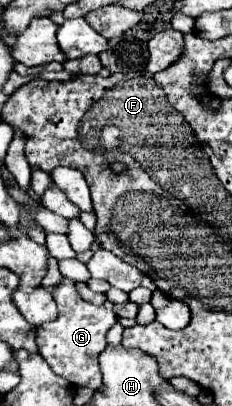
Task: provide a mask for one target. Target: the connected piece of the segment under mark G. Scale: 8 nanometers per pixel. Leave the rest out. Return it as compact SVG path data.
M64 278L64 282L54 290L54 300L58 304L58 320L46 322L36 330L40 354L50 364L50 368L70 384L96 390L102 384L98 354L106 348L106 332L118 322L118 318L112 310L82 300L74 288L74 282L68 278Z

